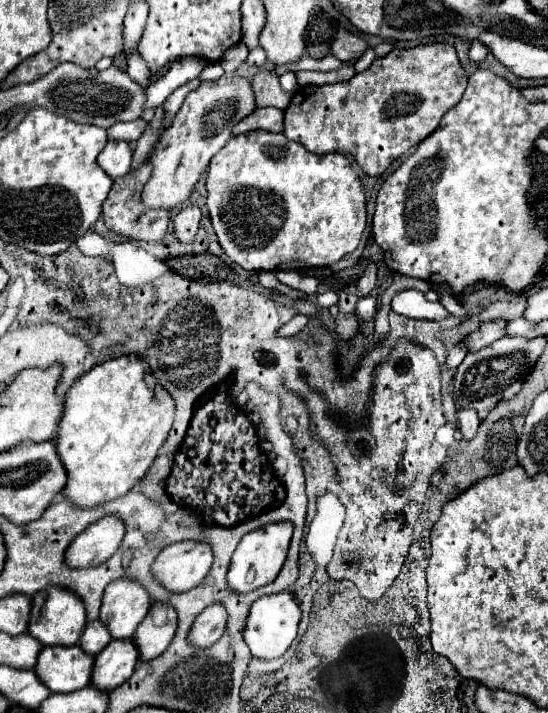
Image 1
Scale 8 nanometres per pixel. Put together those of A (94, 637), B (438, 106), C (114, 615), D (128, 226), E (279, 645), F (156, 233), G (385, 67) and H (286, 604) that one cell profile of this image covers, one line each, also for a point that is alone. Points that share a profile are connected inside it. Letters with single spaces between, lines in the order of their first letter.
A
B G
C
D F
E H

